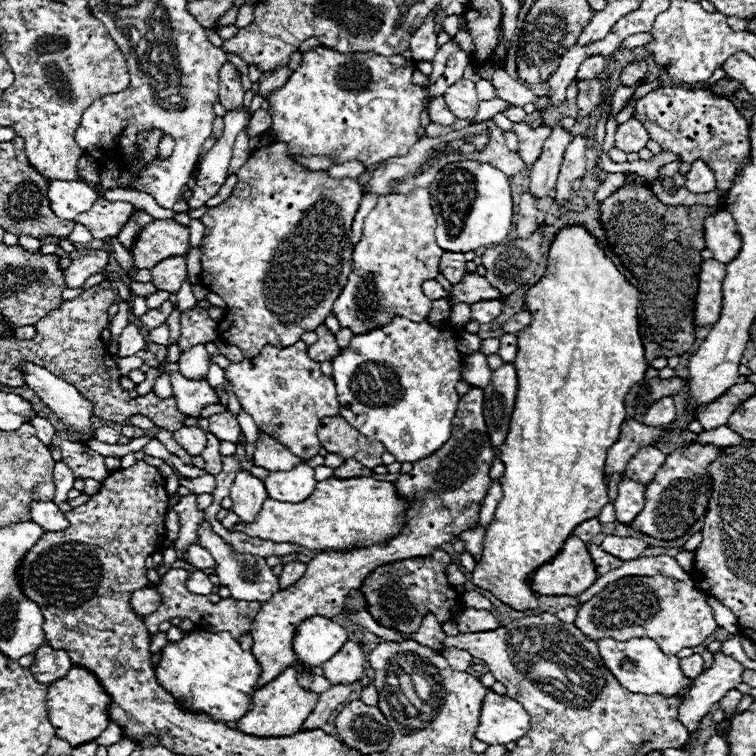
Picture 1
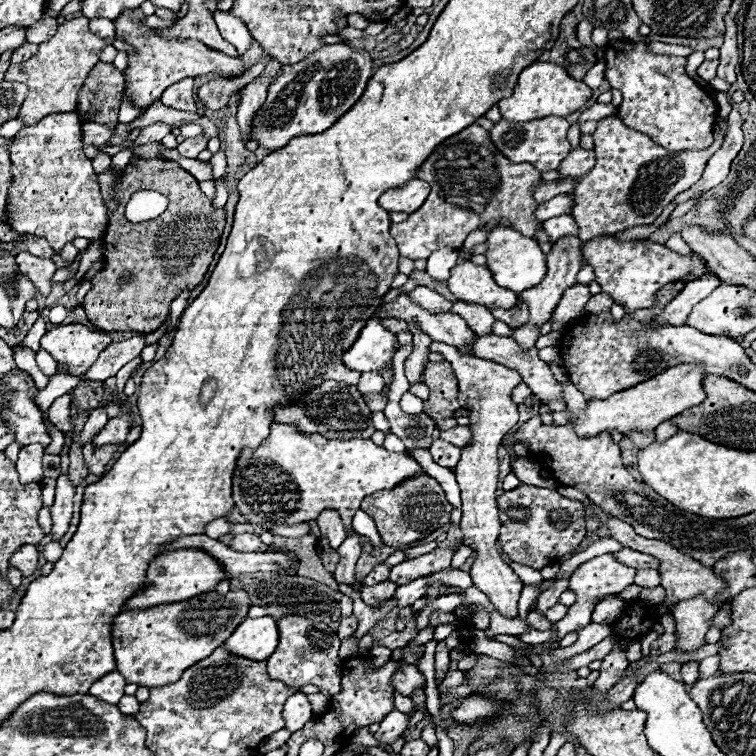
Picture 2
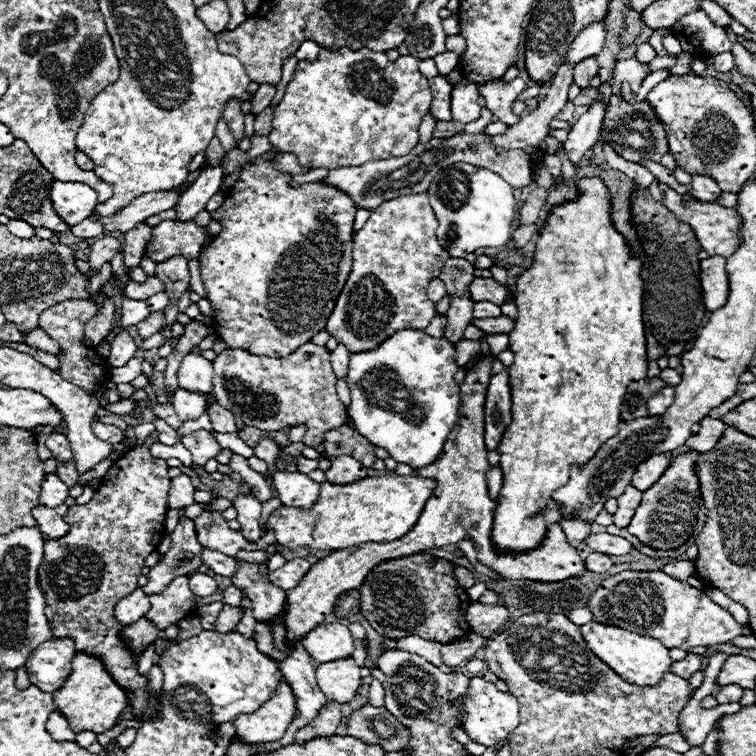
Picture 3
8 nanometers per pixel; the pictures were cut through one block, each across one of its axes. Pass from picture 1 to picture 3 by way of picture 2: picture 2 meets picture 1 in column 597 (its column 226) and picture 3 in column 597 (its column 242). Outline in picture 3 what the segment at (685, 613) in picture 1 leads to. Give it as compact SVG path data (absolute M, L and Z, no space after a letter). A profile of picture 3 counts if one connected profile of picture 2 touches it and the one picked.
M622 570L602 582L592 594L588 608L592 610L594 620L652 636L666 648L688 650L694 646L714 646L742 636L742 624L738 624L726 608L712 602L702 590L670 578L664 572Z

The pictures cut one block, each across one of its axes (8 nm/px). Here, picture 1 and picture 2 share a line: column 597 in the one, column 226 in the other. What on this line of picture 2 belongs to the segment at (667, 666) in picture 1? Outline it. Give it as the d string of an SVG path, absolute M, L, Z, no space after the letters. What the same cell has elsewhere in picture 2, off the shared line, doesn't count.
M272 616L246 618L226 640L230 652L250 658L268 660L278 646L278 624Z

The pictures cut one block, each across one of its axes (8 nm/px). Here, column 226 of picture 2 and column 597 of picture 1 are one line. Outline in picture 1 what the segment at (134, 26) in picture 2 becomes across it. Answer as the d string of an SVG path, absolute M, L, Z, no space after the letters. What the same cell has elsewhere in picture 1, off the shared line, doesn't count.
M590 56L588 60L584 60L584 64L580 64L576 80L592 80L598 78L598 74L604 70L604 56Z

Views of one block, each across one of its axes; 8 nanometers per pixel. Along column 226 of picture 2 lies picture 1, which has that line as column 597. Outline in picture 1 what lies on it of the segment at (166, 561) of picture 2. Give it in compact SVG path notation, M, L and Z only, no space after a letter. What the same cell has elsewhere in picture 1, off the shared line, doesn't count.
M570 536L556 558L534 570L534 574L528 578L528 584L540 594L576 596L590 588L596 578L598 574L586 544Z

